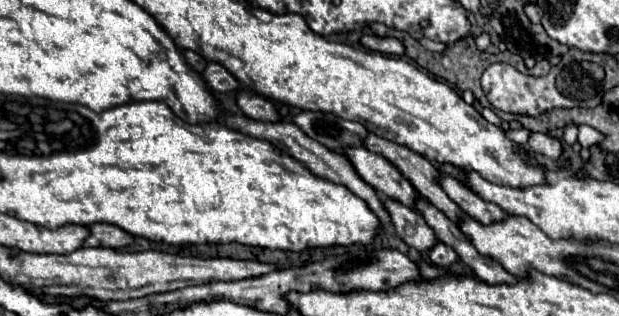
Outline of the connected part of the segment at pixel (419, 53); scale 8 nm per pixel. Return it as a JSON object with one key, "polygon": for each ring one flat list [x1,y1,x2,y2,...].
{"polygon":[[374,22,374,24,368,24,368,28,370,28,374,34,396,36,398,40,404,42,404,46,406,46,406,56,408,56,410,60,418,62,418,66,422,66,422,68,428,70,430,74,434,74,434,76,438,76,438,78,444,78,446,82,450,82,452,86,456,86,460,92,462,92,462,90,470,90,470,92,474,94,474,98,476,98,482,106,488,106,488,100,486,100,486,96,484,96,484,92,482,92,482,88,480,88,480,76,482,76,482,72,484,72,490,64,500,62,502,56,500,56,500,54,494,56,494,54,488,54,488,52,478,50,474,36,466,36,466,38,462,38,462,40,450,44,444,52,430,52,430,50,426,50,424,46,420,46,420,42,414,40,408,32,398,32,398,30,394,30,394,28,386,28,384,24,376,24,376,22]]}

